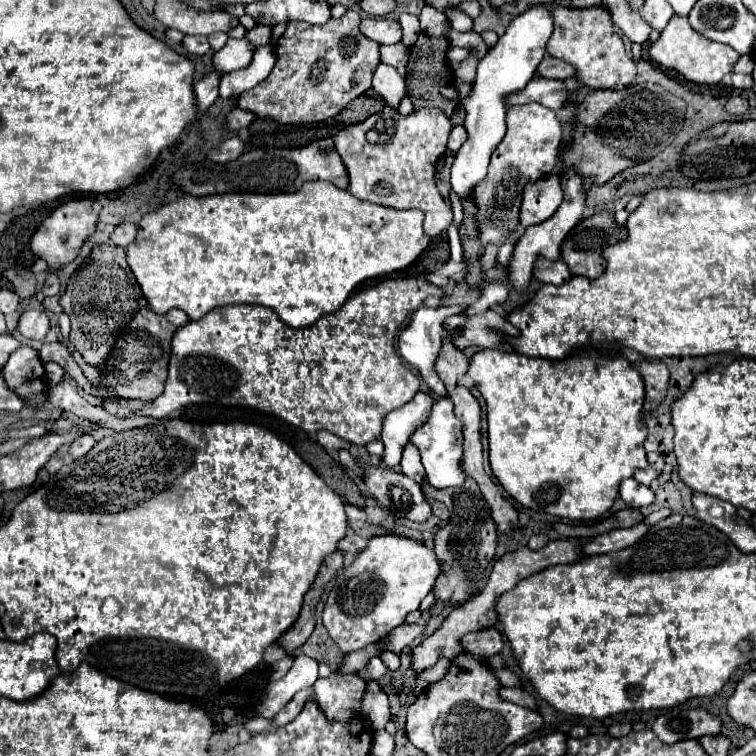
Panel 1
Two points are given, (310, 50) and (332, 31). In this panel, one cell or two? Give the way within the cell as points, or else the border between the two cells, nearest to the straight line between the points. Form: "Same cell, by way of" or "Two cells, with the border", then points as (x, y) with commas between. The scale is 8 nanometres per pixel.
Same cell, by way of (323, 43)

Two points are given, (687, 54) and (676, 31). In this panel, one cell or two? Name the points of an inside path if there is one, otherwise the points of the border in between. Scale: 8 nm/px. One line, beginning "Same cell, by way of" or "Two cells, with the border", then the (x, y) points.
Same cell, by way of (677, 45)

